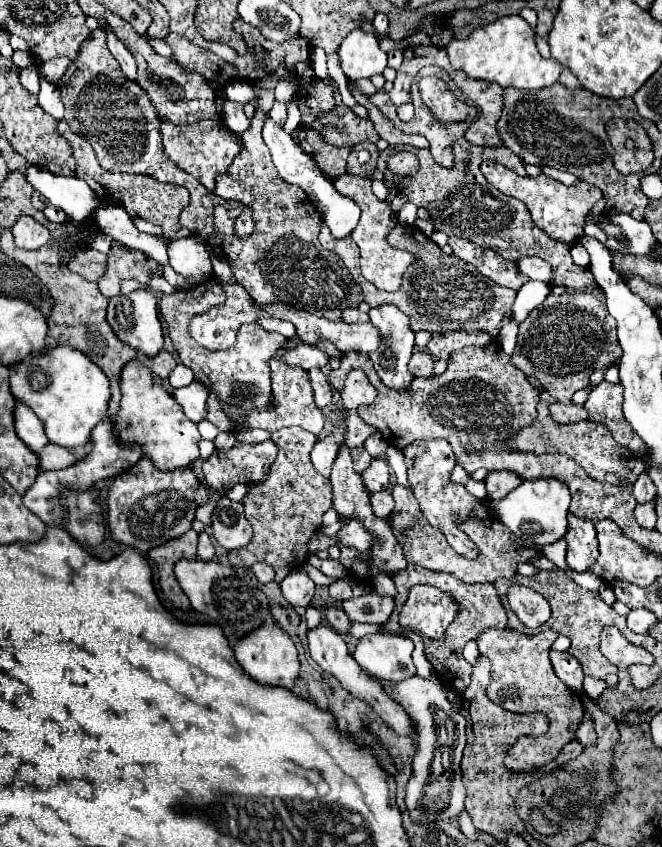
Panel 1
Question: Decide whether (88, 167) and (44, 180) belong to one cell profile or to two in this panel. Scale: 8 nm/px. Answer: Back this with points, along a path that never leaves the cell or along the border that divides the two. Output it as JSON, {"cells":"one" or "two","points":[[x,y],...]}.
{"cells":"two","points":[[75,176],[84,179],[103,202]]}

